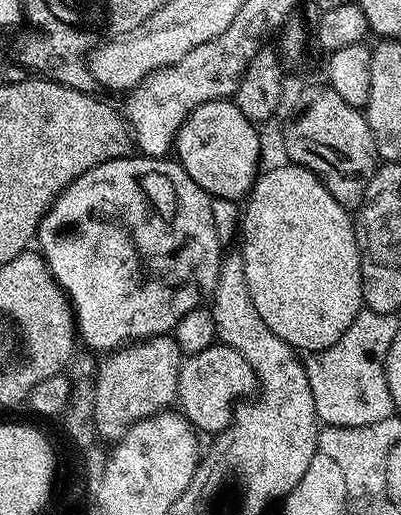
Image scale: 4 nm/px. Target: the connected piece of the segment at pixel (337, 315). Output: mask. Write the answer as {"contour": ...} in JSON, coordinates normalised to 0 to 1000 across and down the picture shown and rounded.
{"contour":[[[723,320],[696,328],[668,328],[658,336],[643,338],[641,353],[633,355],[628,371],[621,373],[606,394],[601,412],[601,437],[596,443],[596,485],[606,499],[606,530],[616,530],[616,561],[626,561],[626,584],[636,584],[636,600],[646,600],[646,616],[716,670],[726,670],[751,685],[788,685],[835,670],[855,647],[865,647],[865,631],[885,623],[885,616],[905,600],[900,579],[900,493],[890,482],[890,452],[883,427],[873,412],[800,357],[800,348],[781,332],[763,324]]]}

